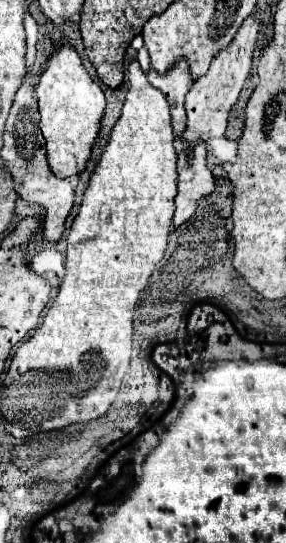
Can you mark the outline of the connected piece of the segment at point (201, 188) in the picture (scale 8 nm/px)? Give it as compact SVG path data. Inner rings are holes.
M179 137L175 139L175 149L179 153L179 163L177 163L179 183L177 183L175 197L173 227L177 229L193 217L197 203L215 191L215 177L205 163L205 143L199 143L197 147L193 147L193 151L189 153L191 159L187 159Z

